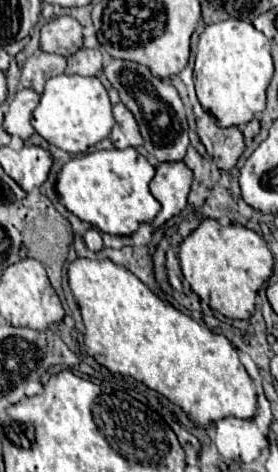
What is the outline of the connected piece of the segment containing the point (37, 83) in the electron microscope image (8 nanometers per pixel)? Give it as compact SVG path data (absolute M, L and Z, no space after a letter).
M37 50L33 56L27 58L27 62L23 66L21 84L25 88L31 88L37 94L41 94L43 88L45 88L45 82L51 76L63 74L63 70L65 70L65 58L63 56L59 56L59 54L47 54L47 52Z

